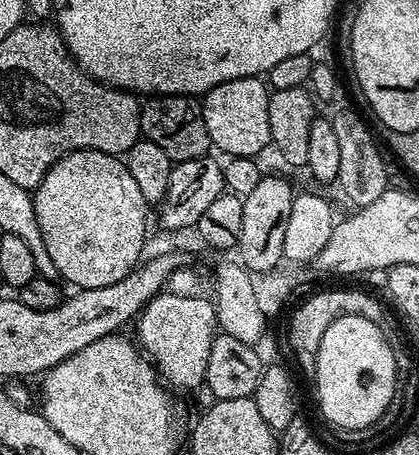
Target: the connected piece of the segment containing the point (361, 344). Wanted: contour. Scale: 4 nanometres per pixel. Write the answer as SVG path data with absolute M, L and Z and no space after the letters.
M357 315L339 317L329 331L325 331L325 339L321 339L321 347L317 351L317 359L313 362L315 369L315 393L319 396L319 409L323 417L336 429L353 429L369 427L376 416L384 412L393 401L393 382L397 372L391 366L390 340L369 319Z

